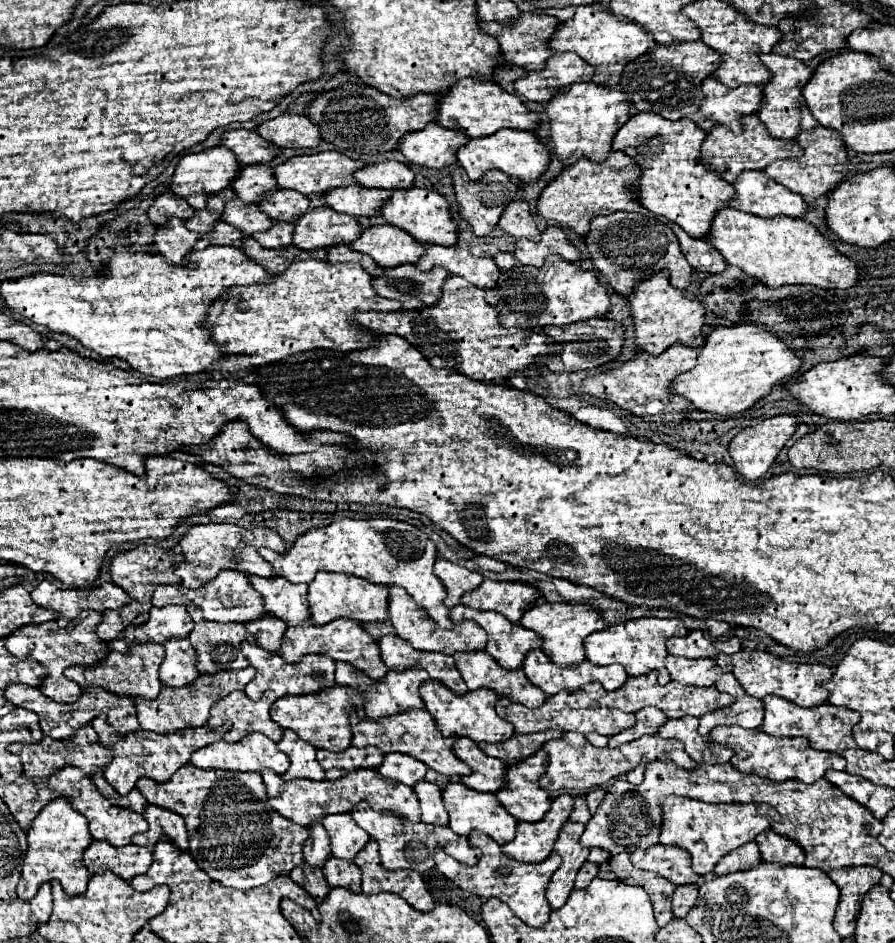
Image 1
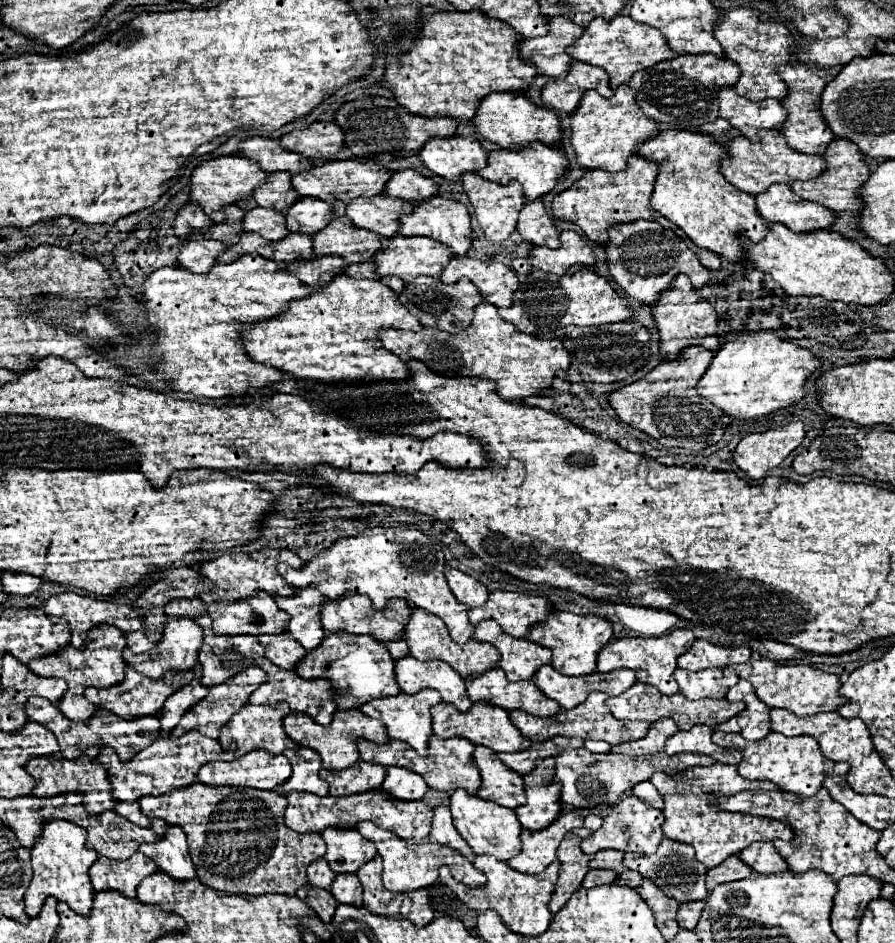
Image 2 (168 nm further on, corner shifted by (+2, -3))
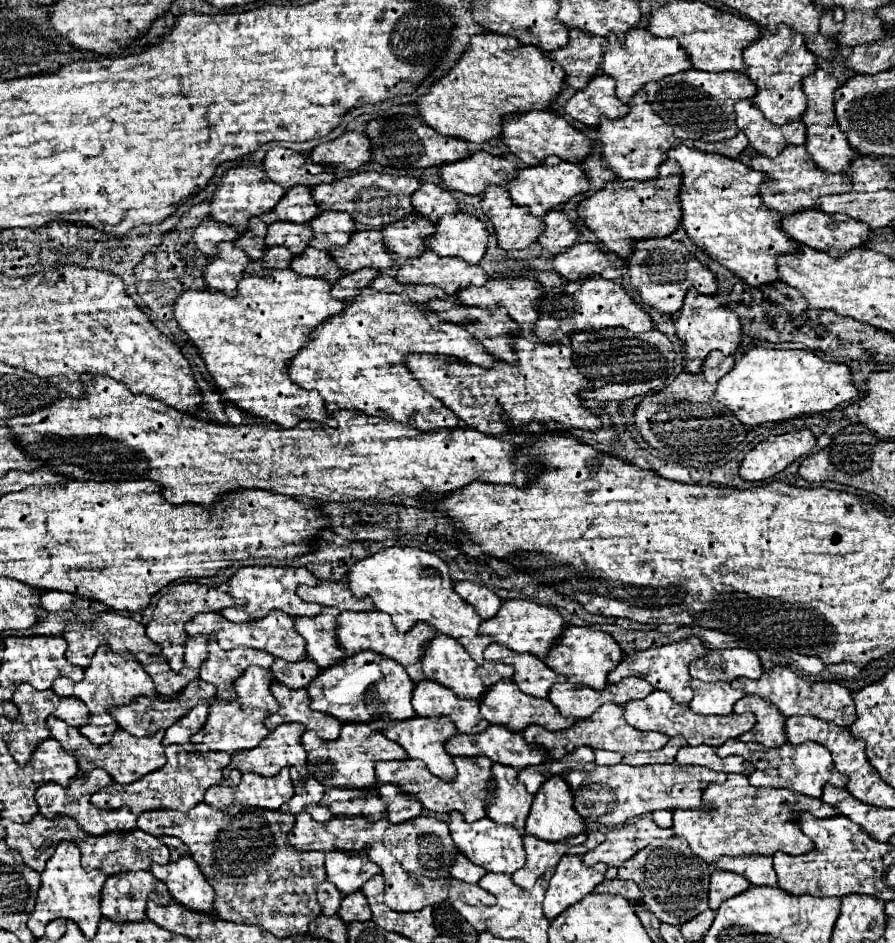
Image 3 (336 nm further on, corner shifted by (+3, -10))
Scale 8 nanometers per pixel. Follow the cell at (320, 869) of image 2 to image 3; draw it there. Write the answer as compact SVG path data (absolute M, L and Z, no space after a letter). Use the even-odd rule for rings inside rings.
M328 880L318 884L318 904L322 906L322 914L334 916L340 906L340 898L340 890L336 890L336 886L332 886Z

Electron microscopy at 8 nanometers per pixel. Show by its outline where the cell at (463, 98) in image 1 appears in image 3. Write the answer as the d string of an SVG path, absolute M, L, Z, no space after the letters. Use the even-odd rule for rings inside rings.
M550 110L544 112L526 112L526 114L510 114L502 120L502 138L508 150L522 160L526 166L540 164L548 156L558 156L568 162L582 162L590 152L590 140L572 128L564 118L556 116Z

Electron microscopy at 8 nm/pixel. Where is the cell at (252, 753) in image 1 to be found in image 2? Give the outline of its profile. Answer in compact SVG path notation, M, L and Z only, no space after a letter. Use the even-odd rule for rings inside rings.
M251 751L243 757L225 763L207 763L201 767L197 779L203 785L221 787L253 787L253 789L275 789L285 783L291 775L291 765L285 755L271 755L265 751Z

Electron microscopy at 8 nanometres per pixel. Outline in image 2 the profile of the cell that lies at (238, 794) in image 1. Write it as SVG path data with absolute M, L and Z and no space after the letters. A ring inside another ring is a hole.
M195 783L193 787L177 789L161 797L141 797L141 813L147 817L159 817L169 825L177 825L185 831L189 841L189 853L197 867L197 877L203 885L213 891L223 891L231 895L265 895L265 893L281 893L295 895L299 887L307 885L307 867L309 863L321 859L325 855L325 843L321 835L309 833L301 835L293 829L285 827L285 795L275 791L261 791L249 787L205 787L203 783Z

